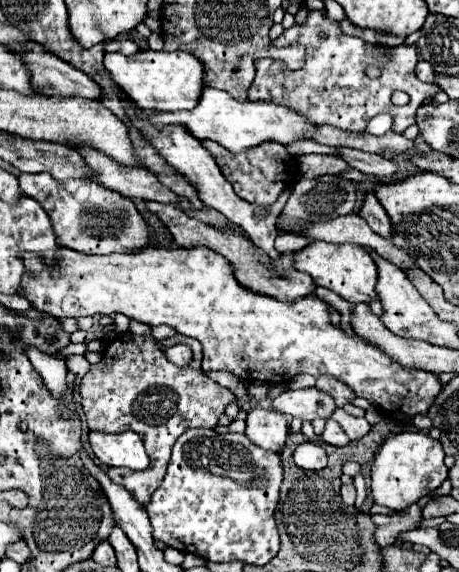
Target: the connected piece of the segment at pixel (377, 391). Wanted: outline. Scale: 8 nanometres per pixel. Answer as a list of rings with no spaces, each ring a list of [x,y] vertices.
[[[147,246],[143,250],[137,250],[137,252],[131,252],[131,254],[109,254],[109,256],[91,256],[91,254],[83,254],[83,252],[77,252],[77,250],[71,250],[71,248],[61,248],[59,254],[57,254],[57,268],[53,272],[49,272],[41,258],[37,254],[23,254],[23,260],[25,260],[25,266],[27,266],[27,274],[23,276],[23,290],[21,294],[33,304],[33,308],[41,310],[41,312],[47,312],[55,318],[79,318],[79,316],[95,316],[95,314],[125,314],[129,318],[135,318],[137,322],[143,322],[143,324],[149,324],[149,326],[161,326],[161,324],[167,324],[171,328],[175,328],[179,334],[183,336],[191,336],[195,340],[201,342],[203,346],[203,364],[201,364],[201,370],[203,372],[211,372],[211,370],[223,370],[223,372],[231,372],[235,376],[239,376],[241,380],[245,382],[265,382],[265,384],[289,384],[293,380],[293,376],[297,374],[313,374],[315,378],[317,376],[333,376],[341,382],[345,382],[357,396],[361,398],[367,398],[371,402],[375,402],[379,408],[383,408],[385,412],[397,412],[399,420],[411,420],[415,414],[427,414],[429,406],[433,404],[435,396],[441,392],[441,384],[439,384],[439,378],[431,372],[423,372],[423,370],[411,370],[411,368],[405,368],[397,362],[393,362],[389,356],[385,356],[381,350],[375,350],[369,342],[363,342],[359,336],[345,336],[343,330],[339,326],[333,326],[329,324],[329,304],[319,300],[317,296],[307,296],[307,298],[301,298],[293,304],[285,304],[285,302],[279,302],[275,298],[267,298],[267,296],[261,296],[261,294],[253,294],[249,290],[245,290],[243,286],[239,286],[239,282],[235,280],[233,276],[233,270],[231,270],[231,264],[217,252],[205,248],[205,246],[197,246],[197,248],[173,248],[173,250],[167,250],[167,248],[153,248],[153,246]]]

